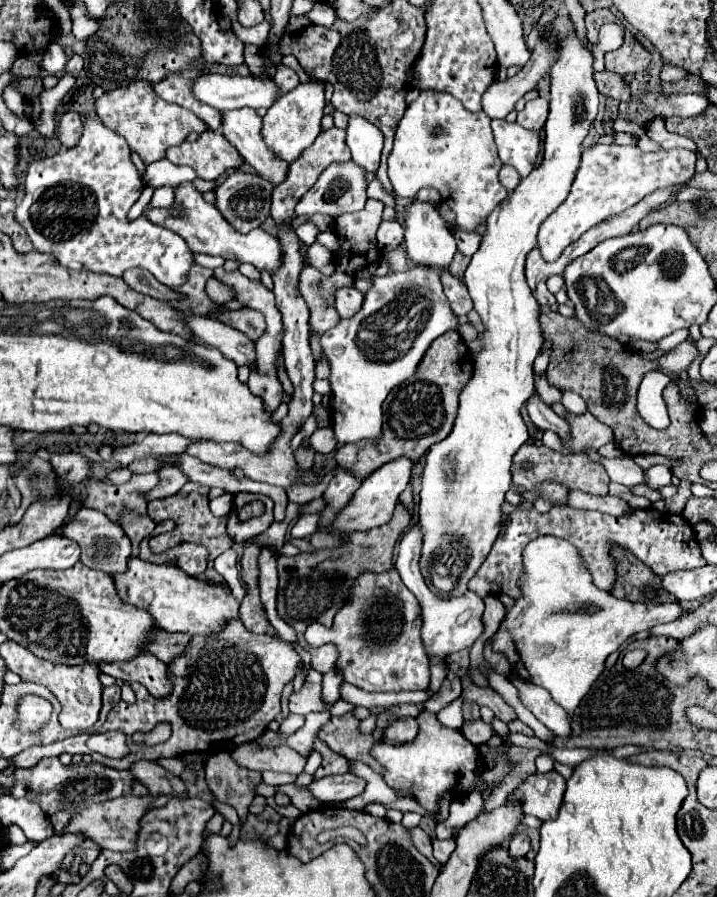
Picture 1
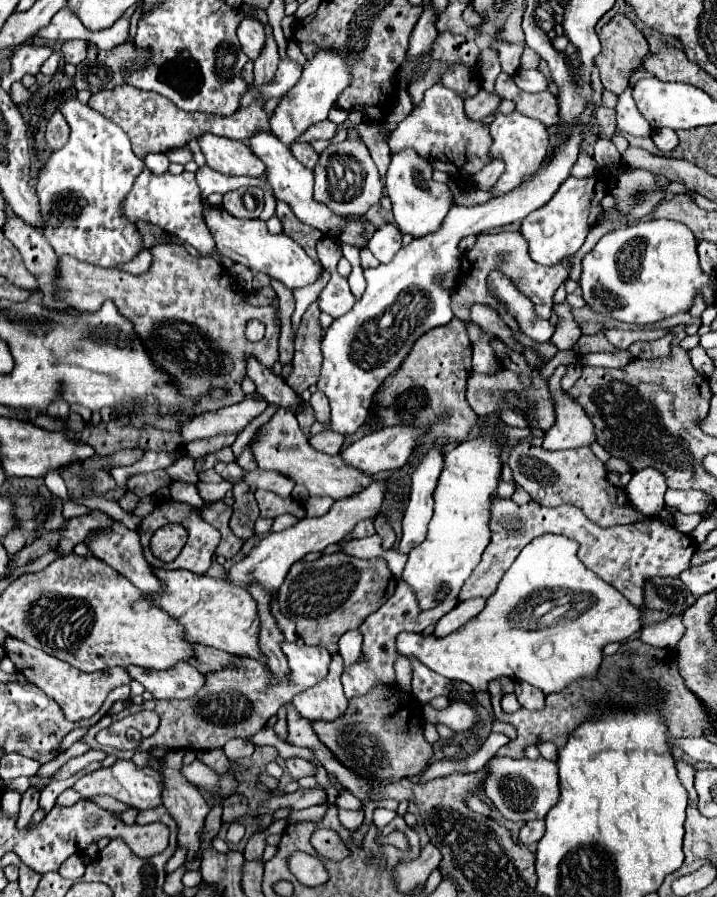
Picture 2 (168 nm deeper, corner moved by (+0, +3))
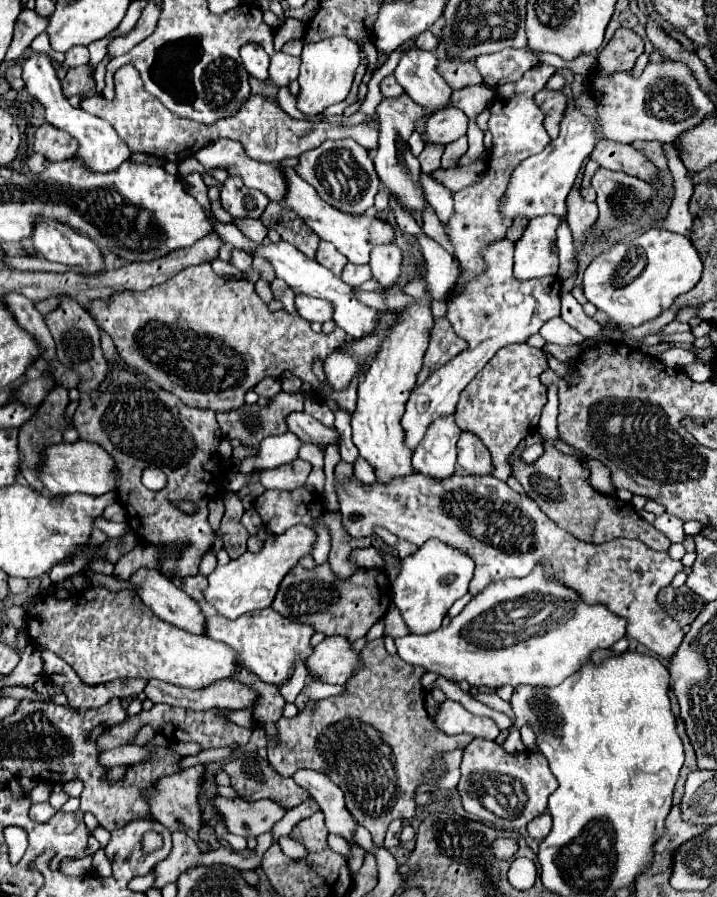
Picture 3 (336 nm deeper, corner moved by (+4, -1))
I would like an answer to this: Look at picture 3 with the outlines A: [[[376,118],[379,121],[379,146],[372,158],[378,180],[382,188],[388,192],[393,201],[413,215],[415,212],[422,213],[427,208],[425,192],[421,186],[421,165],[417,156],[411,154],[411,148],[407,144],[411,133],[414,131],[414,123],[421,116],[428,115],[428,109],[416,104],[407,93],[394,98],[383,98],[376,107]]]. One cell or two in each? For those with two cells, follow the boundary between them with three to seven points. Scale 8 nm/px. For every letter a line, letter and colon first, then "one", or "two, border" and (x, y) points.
A: one

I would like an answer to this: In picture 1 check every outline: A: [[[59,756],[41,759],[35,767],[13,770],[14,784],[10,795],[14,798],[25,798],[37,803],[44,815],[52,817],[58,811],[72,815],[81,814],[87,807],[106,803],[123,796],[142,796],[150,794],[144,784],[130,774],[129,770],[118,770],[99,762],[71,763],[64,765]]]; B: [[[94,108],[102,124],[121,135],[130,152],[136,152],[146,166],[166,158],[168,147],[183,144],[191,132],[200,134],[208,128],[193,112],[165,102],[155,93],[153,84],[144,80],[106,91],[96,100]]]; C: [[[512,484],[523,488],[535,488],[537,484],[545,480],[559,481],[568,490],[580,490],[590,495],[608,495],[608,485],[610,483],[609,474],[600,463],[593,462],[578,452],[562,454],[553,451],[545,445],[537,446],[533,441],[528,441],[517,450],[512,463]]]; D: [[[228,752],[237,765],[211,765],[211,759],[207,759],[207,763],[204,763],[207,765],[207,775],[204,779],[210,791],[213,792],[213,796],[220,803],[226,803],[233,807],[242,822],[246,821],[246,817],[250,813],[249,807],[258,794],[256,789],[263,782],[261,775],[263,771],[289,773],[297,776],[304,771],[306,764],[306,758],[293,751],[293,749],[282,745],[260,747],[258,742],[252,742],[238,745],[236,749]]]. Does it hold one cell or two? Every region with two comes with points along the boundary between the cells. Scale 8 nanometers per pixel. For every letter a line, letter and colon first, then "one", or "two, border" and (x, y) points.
A: one
B: one
C: one
D: two, border (237, 765), (239, 764), (253, 771), (261, 772)

